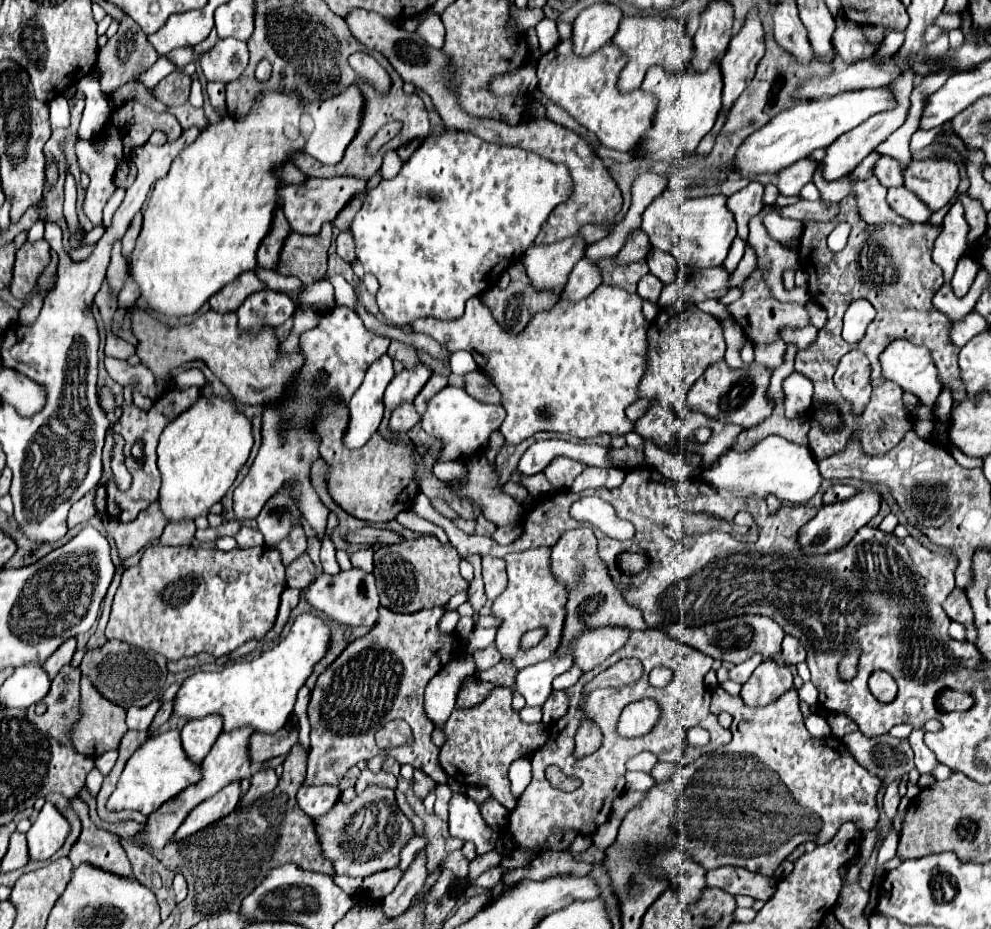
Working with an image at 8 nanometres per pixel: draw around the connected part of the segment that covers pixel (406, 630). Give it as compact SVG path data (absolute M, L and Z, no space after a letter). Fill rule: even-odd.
M381 607L375 627L365 637L353 641L317 679L307 709L311 721L311 751L305 783L337 785L349 767L379 753L421 769L435 783L447 783L449 777L443 775L439 767L439 749L431 743L433 723L423 709L423 691L431 677L463 655L457 633L443 633L439 629L443 615L445 607L417 611L415 615L399 615ZM391 719L403 719L411 727L413 741L383 751L375 745L375 731Z

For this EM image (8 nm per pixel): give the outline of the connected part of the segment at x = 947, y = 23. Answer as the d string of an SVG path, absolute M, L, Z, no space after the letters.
M941 13L941 15L935 19L935 25L941 27L943 31L961 29L961 13Z

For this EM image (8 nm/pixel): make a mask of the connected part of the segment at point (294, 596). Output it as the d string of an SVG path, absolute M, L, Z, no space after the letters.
M285 589L283 591L283 595L281 595L281 607L279 607L279 615L277 615L277 621L275 621L275 627L269 631L269 635L265 637L265 639L275 639L279 633L281 633L281 629L283 629L283 625L287 623L287 619L289 619L289 613L291 613L291 609L295 607L299 603L299 589Z

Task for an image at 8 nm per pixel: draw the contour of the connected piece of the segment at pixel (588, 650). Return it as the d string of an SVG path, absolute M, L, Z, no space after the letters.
M595 627L595 629L585 629L575 647L575 665L583 671L591 671L597 665L601 665L609 655L613 655L617 649L621 649L627 643L629 629L625 627Z

